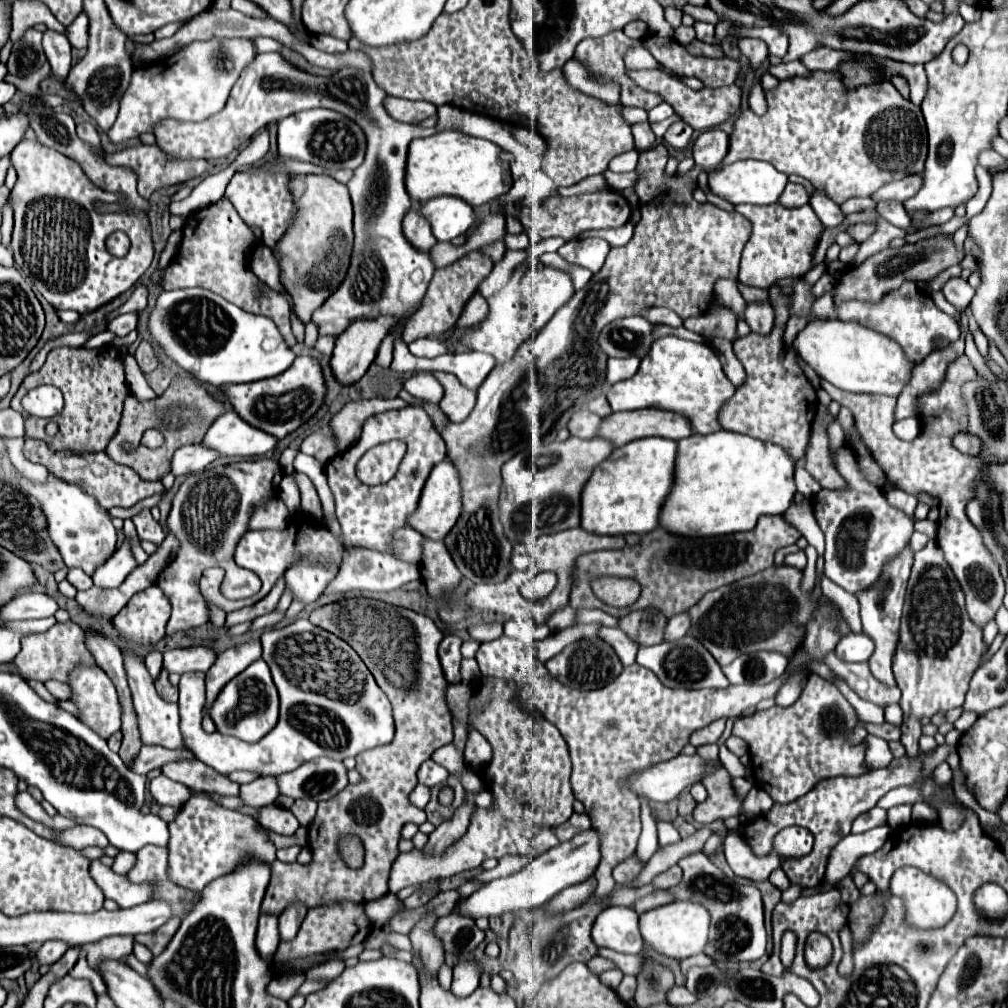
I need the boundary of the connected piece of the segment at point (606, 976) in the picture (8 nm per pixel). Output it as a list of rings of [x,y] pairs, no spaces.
[[[609,969],[609,971],[601,973],[601,975],[599,975],[599,979],[601,979],[601,981],[603,981],[607,987],[615,989],[615,987],[621,983],[621,979],[623,979],[623,973],[621,973],[621,969]]]

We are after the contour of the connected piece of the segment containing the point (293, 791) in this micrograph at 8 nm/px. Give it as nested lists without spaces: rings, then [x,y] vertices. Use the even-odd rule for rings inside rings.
[[[313,759],[295,771],[275,777],[279,793],[293,799],[325,801],[347,787],[347,769],[341,761]]]

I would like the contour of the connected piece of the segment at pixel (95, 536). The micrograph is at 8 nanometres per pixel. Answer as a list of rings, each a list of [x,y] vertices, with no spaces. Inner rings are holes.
[[[15,473],[21,491],[29,497],[35,499],[47,519],[47,533],[53,541],[53,545],[59,549],[63,561],[67,567],[79,567],[91,575],[95,567],[99,567],[105,559],[109,559],[115,551],[117,543],[117,531],[111,523],[109,511],[101,509],[101,505],[81,489],[77,483],[67,483],[59,479],[57,475],[49,473],[45,483],[33,483],[29,481],[23,473]]]

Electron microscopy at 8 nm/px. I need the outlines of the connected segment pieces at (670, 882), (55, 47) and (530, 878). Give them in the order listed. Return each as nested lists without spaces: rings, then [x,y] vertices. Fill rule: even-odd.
[[[673,865],[671,869],[659,873],[659,875],[653,879],[653,885],[655,885],[657,889],[669,889],[669,887],[679,885],[681,879],[683,879],[683,871],[681,871],[681,867],[679,867],[679,865]]]
[[[47,29],[43,33],[43,49],[51,63],[53,75],[57,77],[57,81],[63,83],[71,71],[71,43],[65,35]]]
[[[589,829],[583,835],[575,835],[575,839],[559,843],[559,847],[553,847],[551,851],[545,851],[543,855],[535,857],[521,871],[481,885],[473,895],[459,899],[455,911],[469,919],[479,919],[479,917],[491,919],[491,917],[501,917],[505,913],[517,913],[517,911],[541,907],[545,901],[555,897],[565,887],[581,883],[583,879],[589,879],[595,873],[599,859],[601,859],[599,837],[593,829]]]

